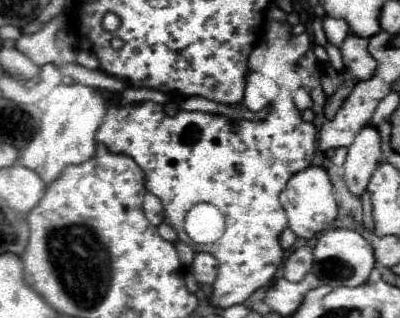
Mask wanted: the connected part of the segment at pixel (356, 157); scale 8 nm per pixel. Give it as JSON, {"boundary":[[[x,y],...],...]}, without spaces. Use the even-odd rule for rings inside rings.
{"boundary":[[[364,125],[356,135],[354,143],[348,147],[344,163],[344,183],[354,195],[362,195],[366,185],[382,159],[380,131],[374,125]]]}

